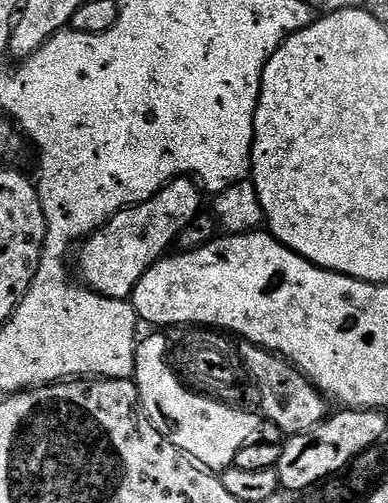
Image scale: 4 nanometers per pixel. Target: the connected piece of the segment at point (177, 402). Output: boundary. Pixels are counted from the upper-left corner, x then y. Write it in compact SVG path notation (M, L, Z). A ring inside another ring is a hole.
M154 331L151 337L143 336L138 343L138 352L134 355L134 376L142 400L142 409L150 422L158 428L160 435L168 439L181 453L187 453L193 461L211 471L225 471L233 466L236 451L252 439L252 431L260 424L257 412L245 413L245 408L231 407L208 397L203 397L186 388L178 380L167 356L168 345L161 332Z

